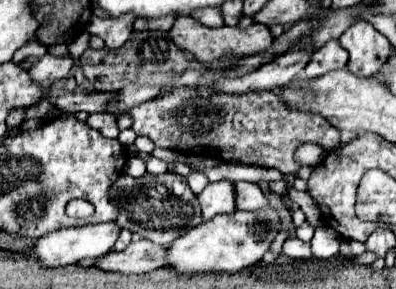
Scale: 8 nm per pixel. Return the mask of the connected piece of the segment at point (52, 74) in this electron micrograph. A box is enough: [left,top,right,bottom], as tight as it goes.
[29,53,75,89]

